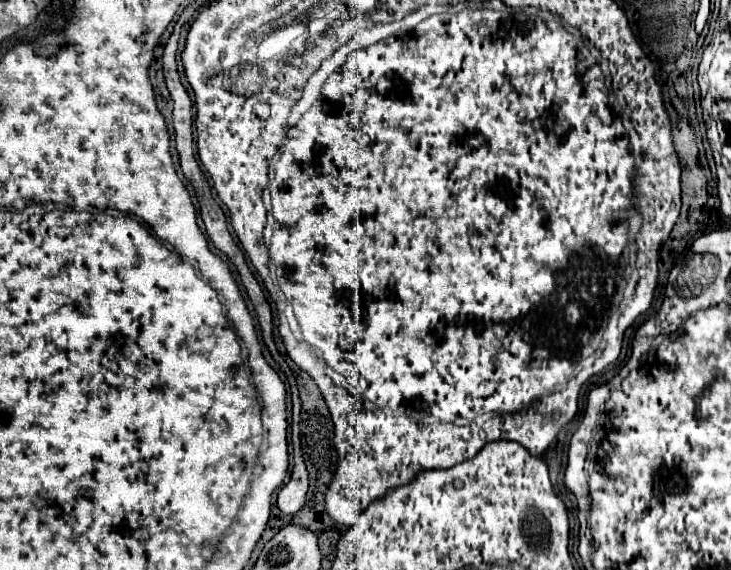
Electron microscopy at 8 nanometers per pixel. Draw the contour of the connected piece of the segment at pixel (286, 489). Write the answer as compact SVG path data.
M293 391L291 441L293 441L293 461L295 461L295 465L293 465L289 483L283 485L283 489L279 491L279 499L277 499L277 507L285 515L293 515L293 513L297 513L305 505L309 489L309 474L305 463L303 463L301 443L299 443L299 413L301 413L299 401L297 401L297 395Z

